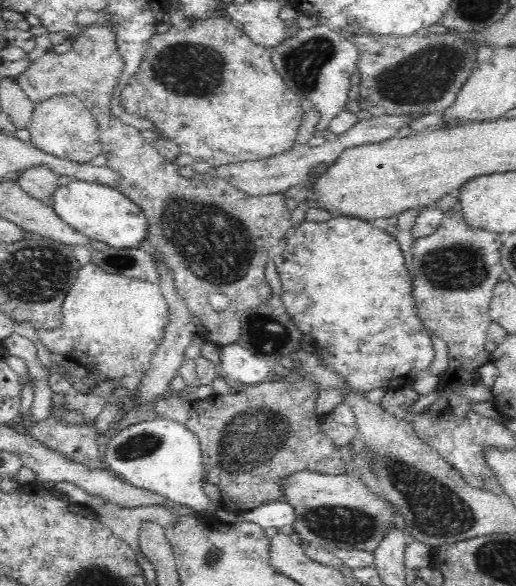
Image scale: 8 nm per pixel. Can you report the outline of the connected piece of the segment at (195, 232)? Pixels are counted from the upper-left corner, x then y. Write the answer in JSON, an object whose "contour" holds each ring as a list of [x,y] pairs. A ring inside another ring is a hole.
{"contour":[[[87,25],[85,32],[81,34],[80,37],[71,39],[71,49],[65,53],[57,54],[53,51],[48,51],[43,54],[42,57],[31,62],[31,65],[21,72],[17,78],[17,83],[24,89],[24,92],[28,95],[28,98],[35,102],[36,104],[48,98],[58,95],[76,95],[88,110],[94,115],[97,125],[99,126],[99,138],[102,143],[102,152],[107,158],[105,164],[106,167],[118,172],[118,178],[115,179],[114,188],[118,189],[122,194],[125,194],[130,200],[141,206],[143,213],[149,222],[149,229],[146,238],[146,242],[149,246],[156,250],[159,254],[158,262],[159,264],[166,265],[166,268],[170,270],[170,274],[174,277],[174,286],[178,291],[178,294],[183,298],[184,302],[187,303],[189,308],[189,313],[191,314],[191,319],[194,325],[197,327],[197,334],[204,340],[214,343],[220,347],[228,346],[230,344],[238,343],[238,340],[242,338],[242,328],[241,328],[241,316],[244,314],[246,309],[253,308],[256,305],[261,305],[262,303],[267,303],[271,296],[273,295],[270,289],[268,281],[266,281],[266,276],[264,275],[264,270],[266,270],[266,264],[272,262],[277,256],[280,256],[284,250],[287,249],[287,234],[292,229],[292,222],[290,221],[290,211],[286,209],[284,205],[285,195],[283,193],[278,194],[265,194],[265,195],[250,195],[246,192],[239,191],[235,186],[232,186],[228,181],[222,177],[218,177],[218,180],[214,178],[209,178],[208,184],[206,181],[197,182],[194,178],[186,178],[178,173],[178,166],[174,163],[166,160],[157,150],[154,144],[146,143],[146,140],[142,136],[142,130],[134,128],[125,122],[121,122],[115,114],[111,112],[111,98],[119,92],[118,83],[120,77],[122,76],[124,68],[124,61],[118,53],[118,47],[115,44],[114,31],[110,28],[110,25]],[[213,292],[220,292],[220,294],[226,294],[230,299],[230,304],[226,310],[221,312],[214,311],[212,306],[208,303],[208,295]]]}

